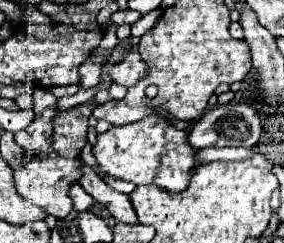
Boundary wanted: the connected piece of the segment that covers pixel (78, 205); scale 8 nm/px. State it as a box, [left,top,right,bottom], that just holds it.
[69,185,94,211]

